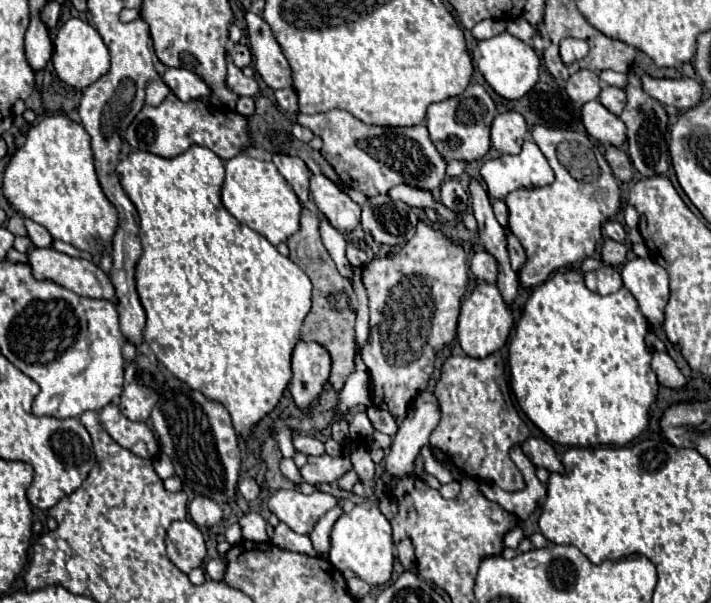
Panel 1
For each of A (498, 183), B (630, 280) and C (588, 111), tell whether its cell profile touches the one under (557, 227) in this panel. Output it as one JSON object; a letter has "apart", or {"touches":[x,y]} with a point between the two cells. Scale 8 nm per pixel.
{"A":{"touches":[549,165]},"B":"apart","C":{"touches":[593,138]}}

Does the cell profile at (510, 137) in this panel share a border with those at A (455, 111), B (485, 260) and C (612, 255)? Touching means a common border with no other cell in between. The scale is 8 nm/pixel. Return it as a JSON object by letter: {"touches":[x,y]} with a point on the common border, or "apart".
{"A":{"touches":[490,130]},"B":"apart","C":"apart"}

